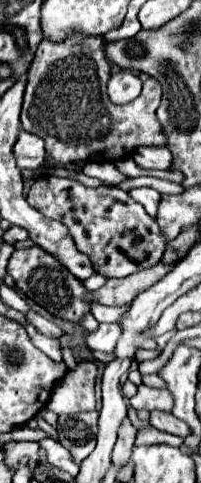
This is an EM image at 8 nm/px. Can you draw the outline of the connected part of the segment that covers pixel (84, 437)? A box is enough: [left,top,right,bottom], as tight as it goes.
[57,410,99,464]

